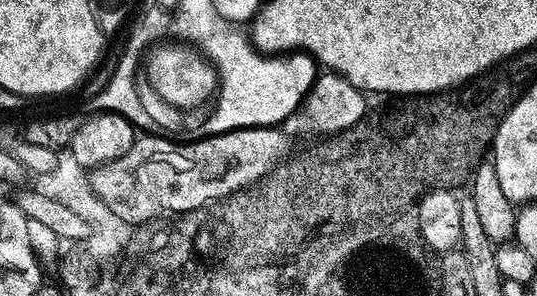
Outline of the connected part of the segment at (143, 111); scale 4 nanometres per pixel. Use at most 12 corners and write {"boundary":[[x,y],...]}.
{"boundary":[[219,27],[219,117],[147,89],[130,37],[93,113],[189,141],[271,127],[319,74],[308,53],[262,53]]}

